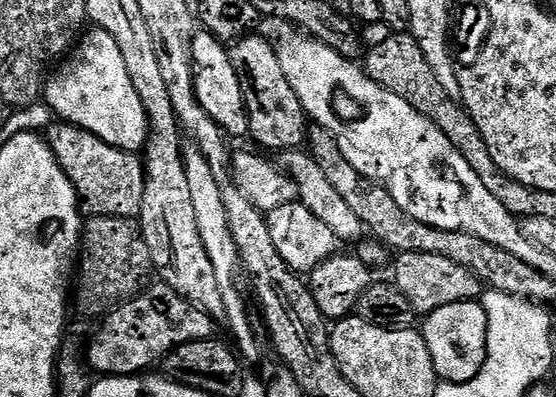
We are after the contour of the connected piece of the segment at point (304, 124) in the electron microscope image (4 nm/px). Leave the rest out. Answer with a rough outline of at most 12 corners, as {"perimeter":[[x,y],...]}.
{"perimeter":[[252,34],[230,56],[250,139],[300,149],[309,124],[274,45]]}

